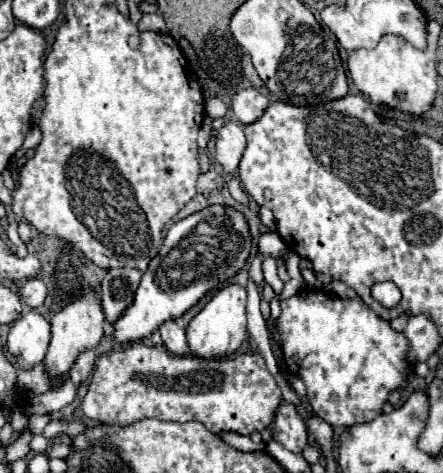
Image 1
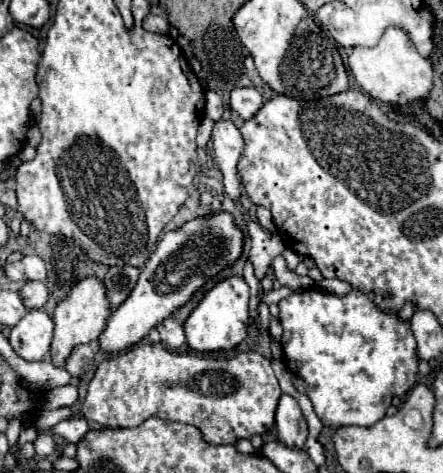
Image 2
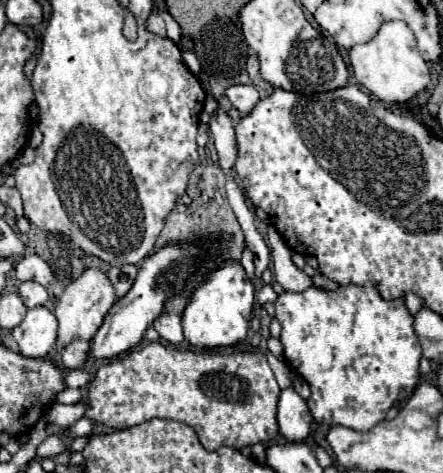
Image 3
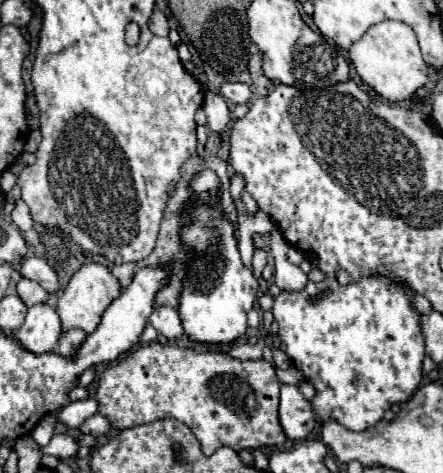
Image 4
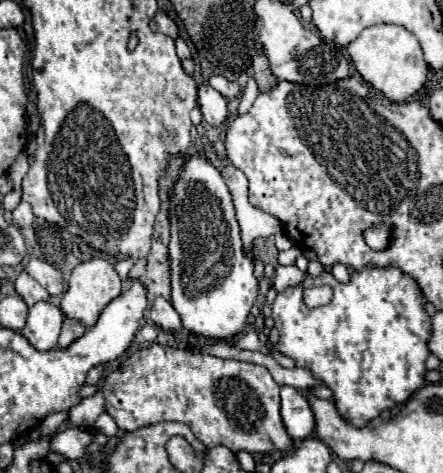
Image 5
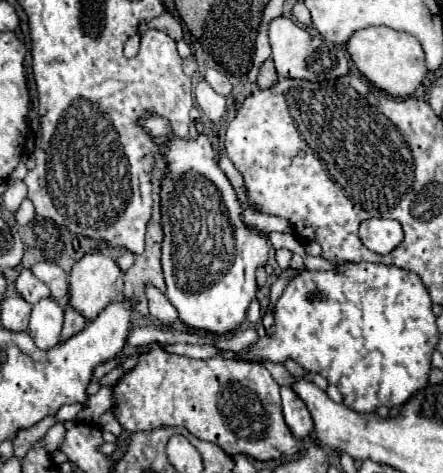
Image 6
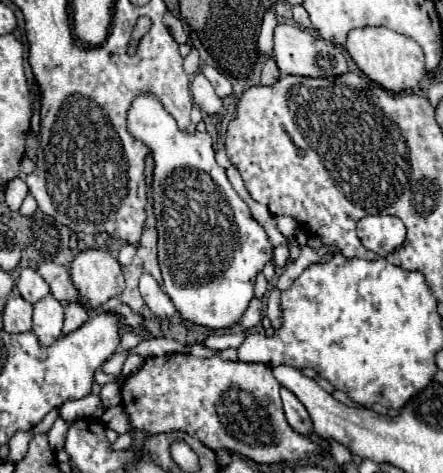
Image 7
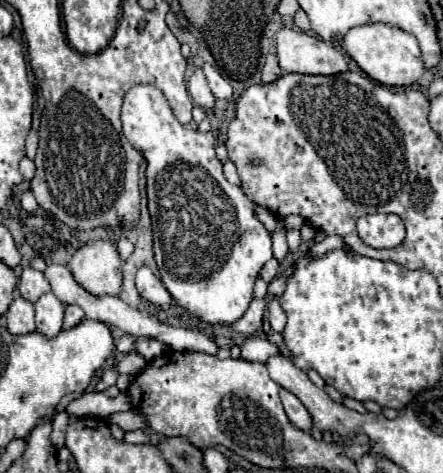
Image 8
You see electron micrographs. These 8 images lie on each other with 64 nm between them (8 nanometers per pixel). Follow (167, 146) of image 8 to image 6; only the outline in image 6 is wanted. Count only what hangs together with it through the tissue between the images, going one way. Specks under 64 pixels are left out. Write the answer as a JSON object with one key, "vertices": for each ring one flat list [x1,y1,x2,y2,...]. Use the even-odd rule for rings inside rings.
{"vertices":[[146,116,144,128,154,136,158,144,164,142,164,156,168,162,168,176,162,182,162,226,164,226,164,244,162,244,162,268,166,278,166,298,178,310,180,320,196,330,206,330,212,334,226,334,236,330,244,320,250,302,256,298,256,278,254,272,258,266,268,262,268,242,256,232,248,230,240,218,240,202,234,188,230,186,224,172,220,172,210,140,200,134,198,140,180,140,170,136,168,120,160,116]]}

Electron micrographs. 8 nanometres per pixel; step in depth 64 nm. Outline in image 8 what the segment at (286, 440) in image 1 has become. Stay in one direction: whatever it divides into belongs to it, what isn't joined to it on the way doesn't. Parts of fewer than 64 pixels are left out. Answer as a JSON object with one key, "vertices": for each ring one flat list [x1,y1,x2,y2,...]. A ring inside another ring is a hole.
{"vertices":[[280,388,280,398,282,398,282,404,284,404,284,410,288,414,288,420,298,428,298,430,304,430,304,432,310,432,312,428,312,418,306,410,306,406,288,390]]}

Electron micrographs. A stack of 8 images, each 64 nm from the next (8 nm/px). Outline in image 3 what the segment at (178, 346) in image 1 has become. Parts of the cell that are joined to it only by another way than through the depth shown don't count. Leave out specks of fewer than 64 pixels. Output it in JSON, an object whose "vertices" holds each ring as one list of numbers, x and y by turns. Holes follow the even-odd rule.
{"vertices":[[162,314,156,322,154,328,158,330,160,338,166,340,168,344,180,344,184,340,182,336,182,324,180,324,180,316,176,314]]}

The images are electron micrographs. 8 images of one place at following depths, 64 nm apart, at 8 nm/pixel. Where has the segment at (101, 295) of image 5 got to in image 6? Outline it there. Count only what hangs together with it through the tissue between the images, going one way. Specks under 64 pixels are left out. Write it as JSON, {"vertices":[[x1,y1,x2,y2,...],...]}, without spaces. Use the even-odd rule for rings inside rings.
{"vertices":[[86,254,78,260,70,272,70,296,68,306,80,312,86,320,94,320,110,302,118,300,124,290,124,274,116,262,104,254]]}

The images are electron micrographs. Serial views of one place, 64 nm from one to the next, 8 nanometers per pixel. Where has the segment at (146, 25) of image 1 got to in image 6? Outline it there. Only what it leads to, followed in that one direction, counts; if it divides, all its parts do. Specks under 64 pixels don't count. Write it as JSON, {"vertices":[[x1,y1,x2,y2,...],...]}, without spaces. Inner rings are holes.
{"vertices":[[162,12,158,18,154,18,150,22,150,28,156,28,156,30,166,32,176,42,182,40,182,26,180,26,180,22,174,16,170,16,168,12]]}

